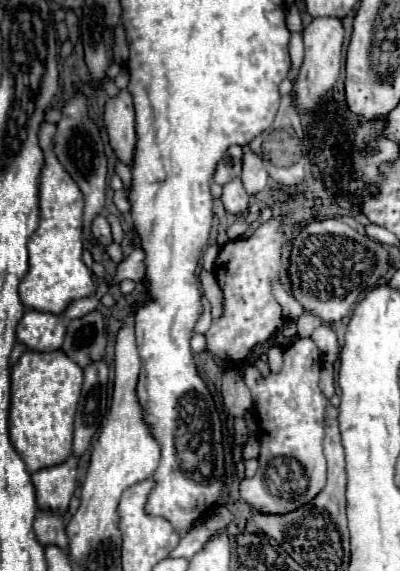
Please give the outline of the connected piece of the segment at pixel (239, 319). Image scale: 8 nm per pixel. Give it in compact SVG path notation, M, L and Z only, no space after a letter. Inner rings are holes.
M271 218L261 224L249 238L229 240L217 254L215 278L223 292L223 314L213 320L207 330L207 352L225 360L227 366L241 366L247 356L261 342L271 340L283 330L289 320L283 308L271 292L271 284L281 280L281 250L285 244L285 234L281 230L281 220Z

